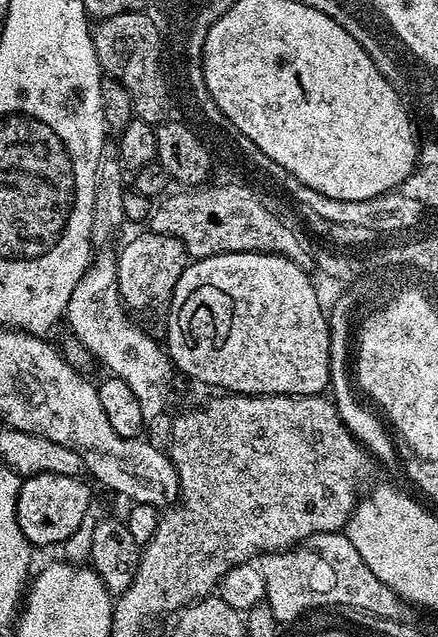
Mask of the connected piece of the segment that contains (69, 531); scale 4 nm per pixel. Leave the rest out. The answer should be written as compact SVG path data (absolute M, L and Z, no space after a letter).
M32 474L19 483L17 524L32 547L58 547L80 527L84 513L93 501L91 490L79 476Z

